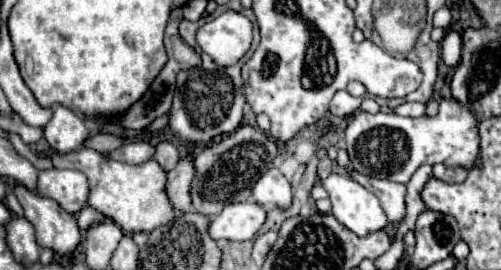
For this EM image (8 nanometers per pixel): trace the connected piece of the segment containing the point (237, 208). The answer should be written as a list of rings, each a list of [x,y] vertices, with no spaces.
[[[229,203],[209,221],[209,235],[215,241],[247,241],[257,235],[265,221],[265,209],[255,203]]]

